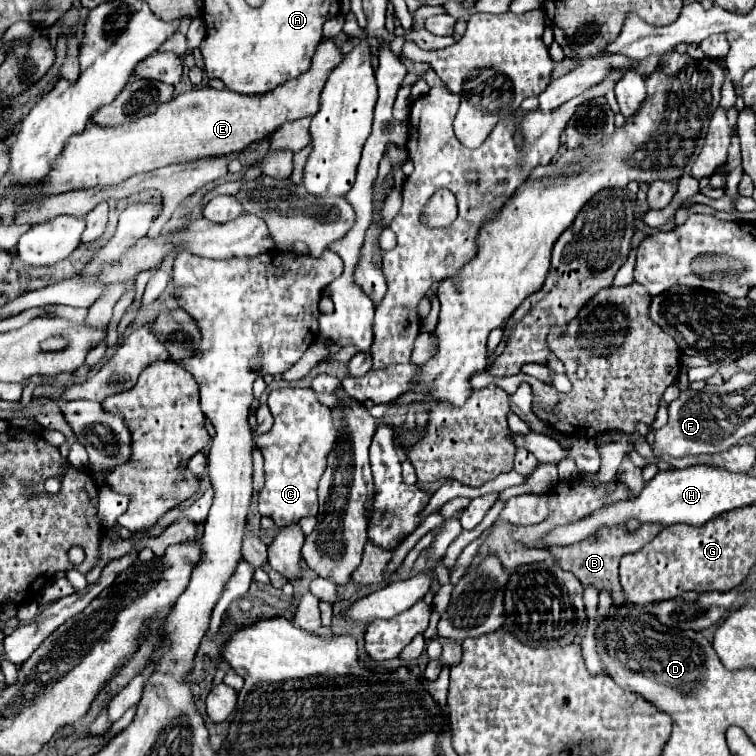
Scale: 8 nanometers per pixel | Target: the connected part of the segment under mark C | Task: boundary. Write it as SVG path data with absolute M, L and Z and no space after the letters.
M281 388L269 394L269 410L275 418L273 428L255 438L255 446L261 450L265 458L265 486L259 492L259 512L261 516L269 516L279 528L299 522L303 516L315 516L318 512L317 488L319 478L327 464L327 454L335 446L335 426L331 420L331 410L317 400L317 394L311 388Z

